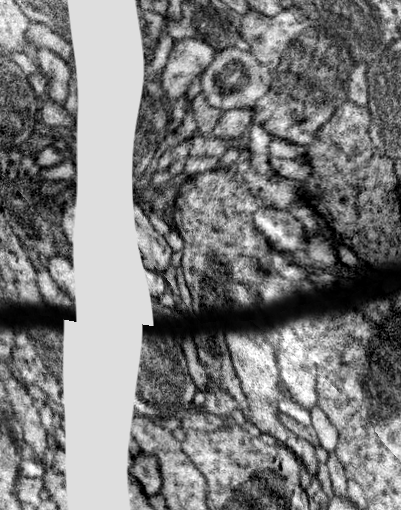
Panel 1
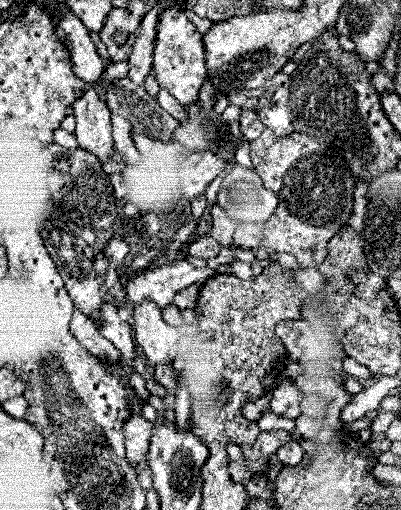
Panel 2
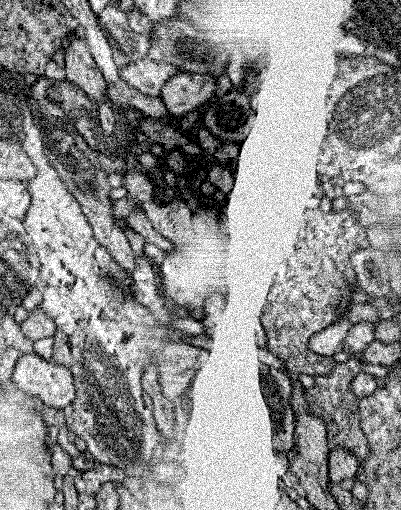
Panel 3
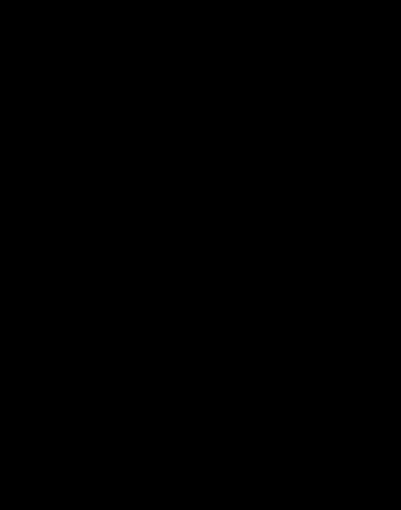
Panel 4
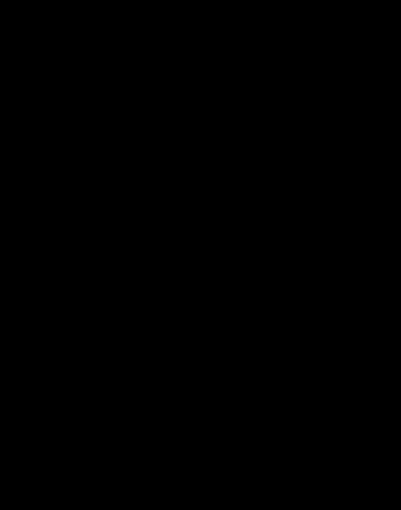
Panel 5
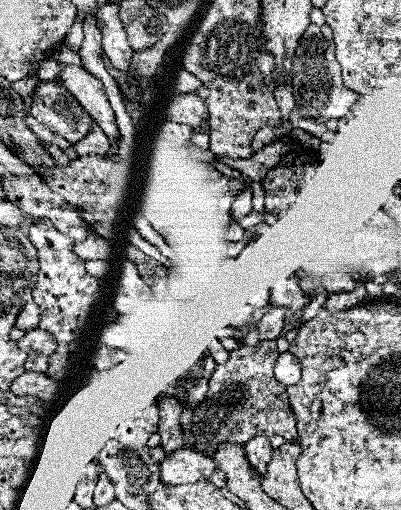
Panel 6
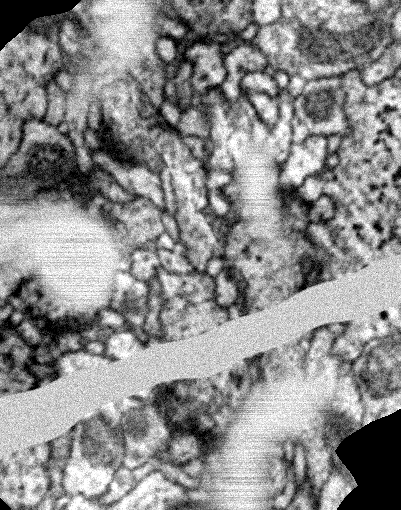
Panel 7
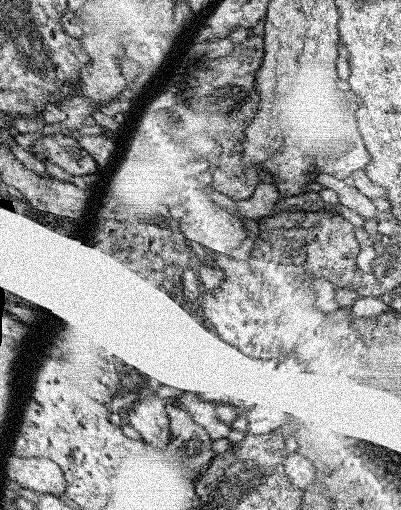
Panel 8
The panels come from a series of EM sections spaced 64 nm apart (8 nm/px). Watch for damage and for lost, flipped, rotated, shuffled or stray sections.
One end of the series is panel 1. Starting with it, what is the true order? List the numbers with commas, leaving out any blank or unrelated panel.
1, 2, 3, 6, 7, 8

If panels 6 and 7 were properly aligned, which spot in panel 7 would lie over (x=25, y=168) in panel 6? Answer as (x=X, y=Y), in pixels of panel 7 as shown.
(x=323, y=451)

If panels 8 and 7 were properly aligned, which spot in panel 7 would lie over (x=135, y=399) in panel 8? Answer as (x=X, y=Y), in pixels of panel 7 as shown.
(x=305, y=177)

